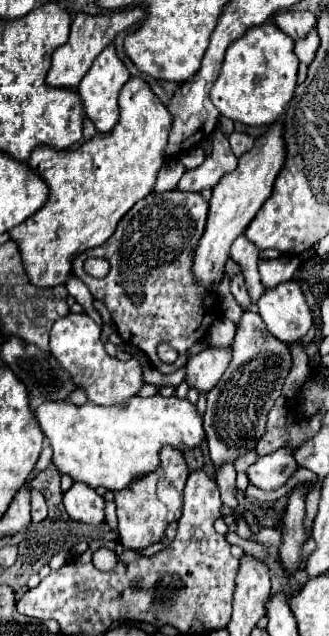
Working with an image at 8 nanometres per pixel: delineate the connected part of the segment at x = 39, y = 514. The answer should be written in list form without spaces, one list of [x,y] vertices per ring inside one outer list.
[[[31,490],[31,520],[33,520],[33,522],[39,522],[39,520],[43,520],[45,516],[47,516],[45,498],[43,498],[39,492]]]

